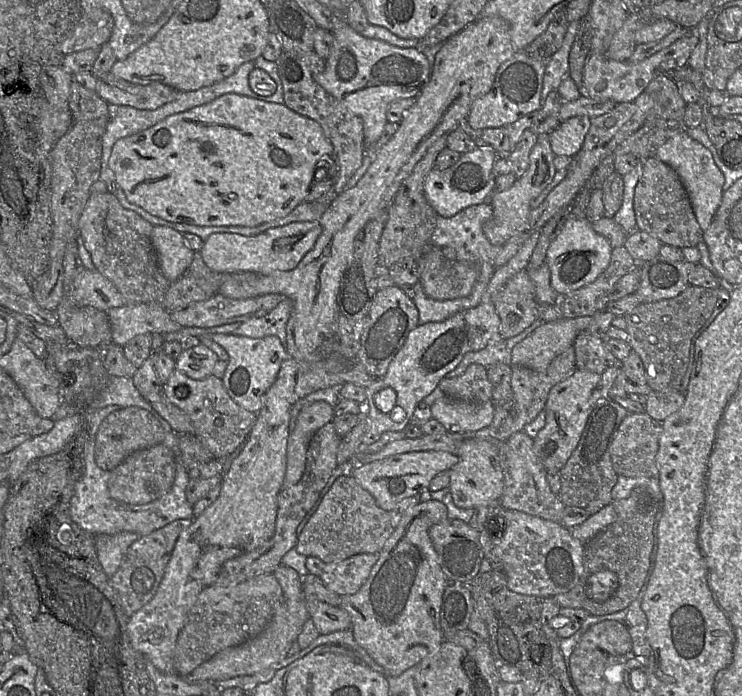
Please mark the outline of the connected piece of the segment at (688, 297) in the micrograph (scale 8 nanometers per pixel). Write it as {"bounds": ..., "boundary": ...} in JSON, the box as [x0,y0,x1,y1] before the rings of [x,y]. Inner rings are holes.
{"bounds":[624,286,717,391],"boundary":[[[688,286],[679,295],[656,302],[641,303],[624,315],[627,343],[641,358],[646,382],[654,391],[680,390],[689,368],[691,342],[711,315],[717,300],[714,289]]]}

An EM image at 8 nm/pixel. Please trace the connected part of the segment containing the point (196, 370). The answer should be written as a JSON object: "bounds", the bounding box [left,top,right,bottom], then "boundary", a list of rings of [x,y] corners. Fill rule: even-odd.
{"bounds":[176,342,218,380],"boundary":[[[201,342],[182,350],[176,360],[176,369],[195,380],[202,380],[213,373],[218,356]]]}

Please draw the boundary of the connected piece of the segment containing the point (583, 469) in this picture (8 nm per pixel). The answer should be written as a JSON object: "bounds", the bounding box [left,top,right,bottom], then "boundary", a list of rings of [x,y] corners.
{"bounds":[559,398,630,516],"boundary":[[[610,398],[594,406],[577,447],[560,470],[559,498],[565,507],[582,508],[591,516],[613,502],[611,492],[618,474],[612,466],[610,448],[621,422],[630,413]]]}

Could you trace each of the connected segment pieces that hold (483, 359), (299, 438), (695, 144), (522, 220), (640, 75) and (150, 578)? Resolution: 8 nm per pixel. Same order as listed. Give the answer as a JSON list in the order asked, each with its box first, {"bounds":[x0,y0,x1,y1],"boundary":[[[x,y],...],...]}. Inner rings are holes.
[{"bounds":[444,318,544,379],"boundary":[[[538,318],[531,326],[514,337],[508,339],[498,338],[492,340],[479,351],[466,353],[461,362],[444,378],[450,379],[462,375],[471,364],[480,364],[485,368],[499,363],[510,365],[513,348],[542,324],[544,322]]]},{"bounds":[281,401,333,489],"boundary":[[[316,401],[298,414],[287,440],[286,471],[281,489],[289,488],[300,480],[305,469],[309,442],[316,431],[333,422],[333,408],[325,401]]]},{"bounds":[654,130,725,232],"boundary":[[[683,130],[662,144],[654,157],[672,167],[678,174],[687,191],[698,224],[703,232],[706,231],[721,204],[725,183],[724,175],[716,166],[710,151]]]},{"bounds":[482,134,557,246],"boundary":[[[540,134],[530,152],[529,167],[522,177],[518,178],[510,188],[491,195],[488,202],[492,206],[493,214],[483,224],[482,230],[492,245],[503,246],[513,236],[523,232],[527,228],[531,212],[531,202],[552,181],[557,171],[553,163],[555,156],[551,149],[549,134]]]},{"bounds":[583,28,698,104],"boundary":[[[691,28],[685,36],[676,40],[670,46],[639,62],[620,62],[610,59],[604,54],[589,54],[583,71],[585,94],[595,100],[611,100],[616,104],[631,102],[644,92],[655,77],[687,65],[697,42],[698,32],[696,28]]]},{"bounds":[110,519,191,617],"boundary":[[[191,519],[174,520],[152,533],[140,536],[128,548],[121,565],[110,577],[119,604],[127,617],[131,617],[155,595],[164,576],[179,534],[191,524]]]}]

